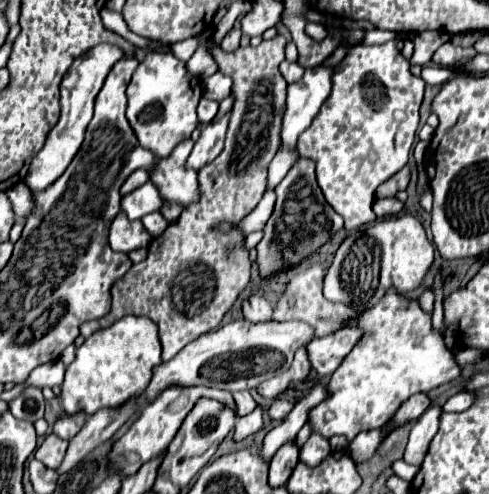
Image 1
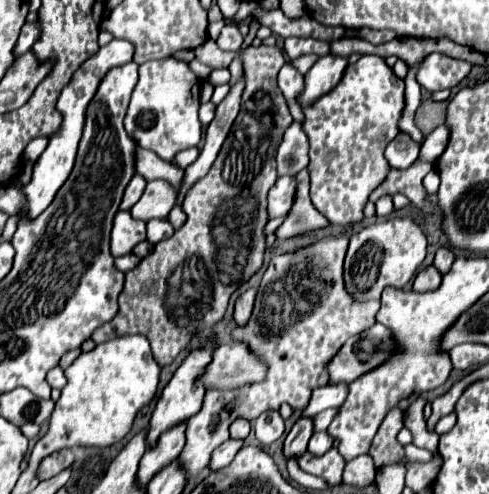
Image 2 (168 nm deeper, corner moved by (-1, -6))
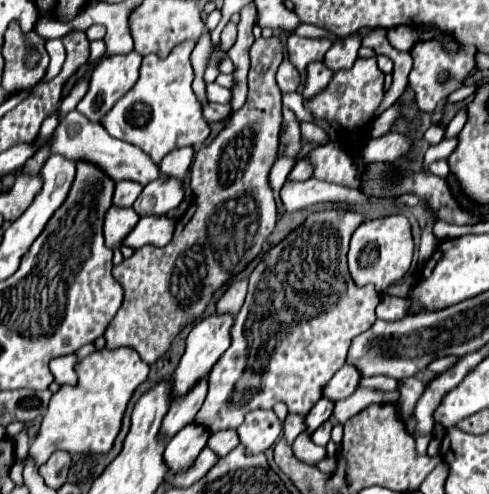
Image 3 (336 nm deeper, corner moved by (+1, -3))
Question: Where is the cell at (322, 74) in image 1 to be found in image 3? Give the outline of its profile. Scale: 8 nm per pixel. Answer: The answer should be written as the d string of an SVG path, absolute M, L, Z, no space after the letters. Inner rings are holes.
M351 33L339 41L333 43L333 47L327 51L327 57L325 57L325 65L333 71L339 71L339 69L349 69L355 59L357 59L357 51L361 47L361 39L363 39L363 33Z

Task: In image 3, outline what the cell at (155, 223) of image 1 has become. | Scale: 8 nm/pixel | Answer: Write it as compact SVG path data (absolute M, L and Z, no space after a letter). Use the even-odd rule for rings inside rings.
M167 215L141 217L135 229L123 239L121 245L131 247L131 249L141 249L143 245L165 247L173 237L173 229L175 229L175 219ZM145 219L147 219L147 225L145 225Z

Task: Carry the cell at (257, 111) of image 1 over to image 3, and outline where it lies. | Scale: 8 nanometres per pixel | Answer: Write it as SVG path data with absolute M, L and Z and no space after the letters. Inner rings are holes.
M259 37L251 47L251 67L247 75L247 101L245 105L231 115L227 127L205 147L201 147L191 163L191 189L195 193L193 203L187 213L177 221L175 235L165 247L143 247L135 251L129 259L113 267L113 277L121 283L125 297L123 305L113 317L111 325L105 331L107 349L131 347L139 353L145 363L155 363L171 345L173 337L187 323L201 317L213 293L235 275L241 273L261 251L261 245L275 229L277 205L273 191L269 187L269 169L277 159L279 143L279 125L281 117L281 91L275 81L279 63L283 61L285 45L279 37Z

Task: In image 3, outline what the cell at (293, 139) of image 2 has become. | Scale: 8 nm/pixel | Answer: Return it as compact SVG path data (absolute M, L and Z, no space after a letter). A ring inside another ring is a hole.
M283 107L283 141L287 143L287 157L295 157L303 145L301 139L301 129L299 129L299 121L295 117L295 113L287 107Z

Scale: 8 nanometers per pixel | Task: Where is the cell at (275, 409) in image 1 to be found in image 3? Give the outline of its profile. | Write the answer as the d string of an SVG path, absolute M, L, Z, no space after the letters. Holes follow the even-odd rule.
M257 409L257 411L251 411L251 413L245 415L245 421L239 425L237 435L239 435L239 441L241 441L241 445L245 447L245 451L249 455L263 453L279 439L279 435L281 435L281 421L277 419L277 415L271 409Z

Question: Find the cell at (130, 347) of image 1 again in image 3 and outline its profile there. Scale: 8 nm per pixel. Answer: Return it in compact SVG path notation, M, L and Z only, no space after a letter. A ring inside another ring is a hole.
M127 347L99 349L79 361L77 375L79 383L75 387L63 385L51 397L41 431L29 449L29 457L35 457L37 467L59 449L67 453L109 453L121 429L125 407L133 391L147 379L149 365Z

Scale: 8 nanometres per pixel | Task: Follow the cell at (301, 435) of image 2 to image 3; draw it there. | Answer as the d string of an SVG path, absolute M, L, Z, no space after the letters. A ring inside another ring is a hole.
M323 397L323 399L319 399L317 403L315 403L315 407L307 413L307 431L309 433L313 433L321 423L325 423L329 417L331 417L331 413L333 413L333 401L331 399L327 399L327 397Z

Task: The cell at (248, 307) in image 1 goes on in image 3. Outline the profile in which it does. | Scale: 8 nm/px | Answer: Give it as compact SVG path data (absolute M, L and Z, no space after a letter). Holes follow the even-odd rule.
M247 279L231 281L215 303L217 313L237 313L245 301L245 295L247 295Z

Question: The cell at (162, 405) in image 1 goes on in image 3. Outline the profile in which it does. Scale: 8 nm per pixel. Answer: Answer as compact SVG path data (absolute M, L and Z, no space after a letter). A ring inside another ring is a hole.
M229 313L227 315L209 315L191 329L191 333L187 337L185 353L183 353L181 361L179 361L179 367L173 373L173 395L175 397L187 393L199 381L199 377L207 375L211 371L211 367L219 361L219 357L229 349L233 321L235 321L235 317L229 315Z

